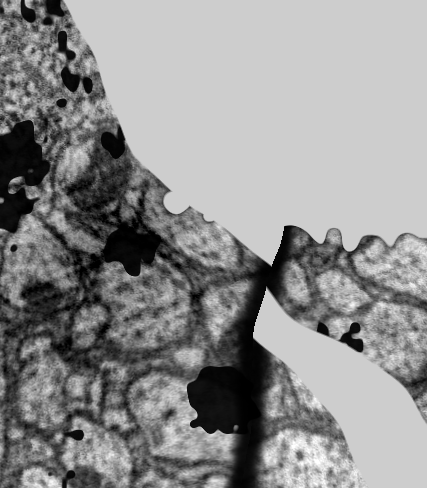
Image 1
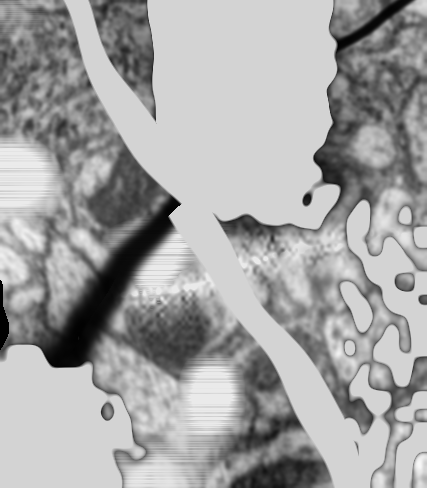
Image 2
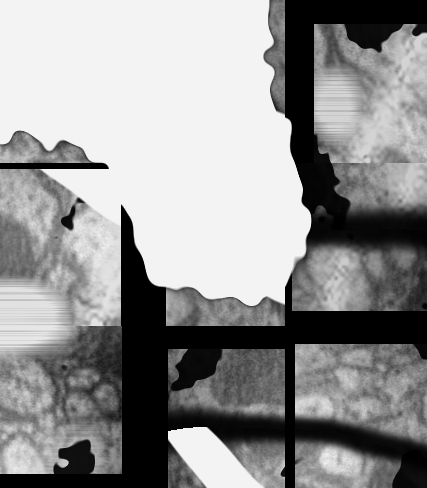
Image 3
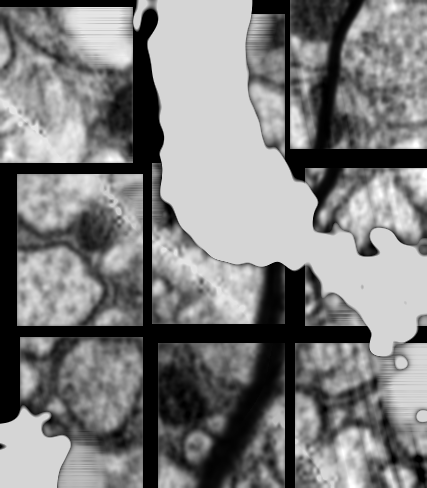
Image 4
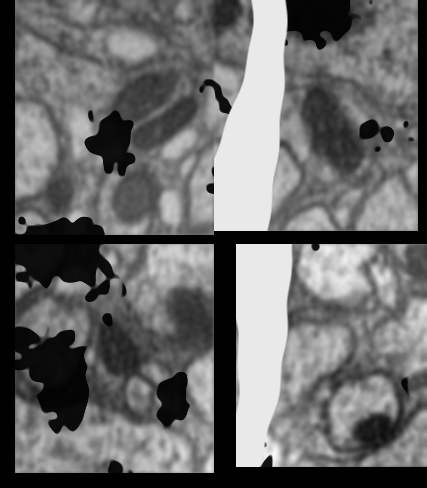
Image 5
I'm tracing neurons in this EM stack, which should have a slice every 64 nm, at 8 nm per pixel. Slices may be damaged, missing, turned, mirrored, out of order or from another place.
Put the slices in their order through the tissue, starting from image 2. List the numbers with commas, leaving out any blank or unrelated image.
2, 1, 5, 4, 3

